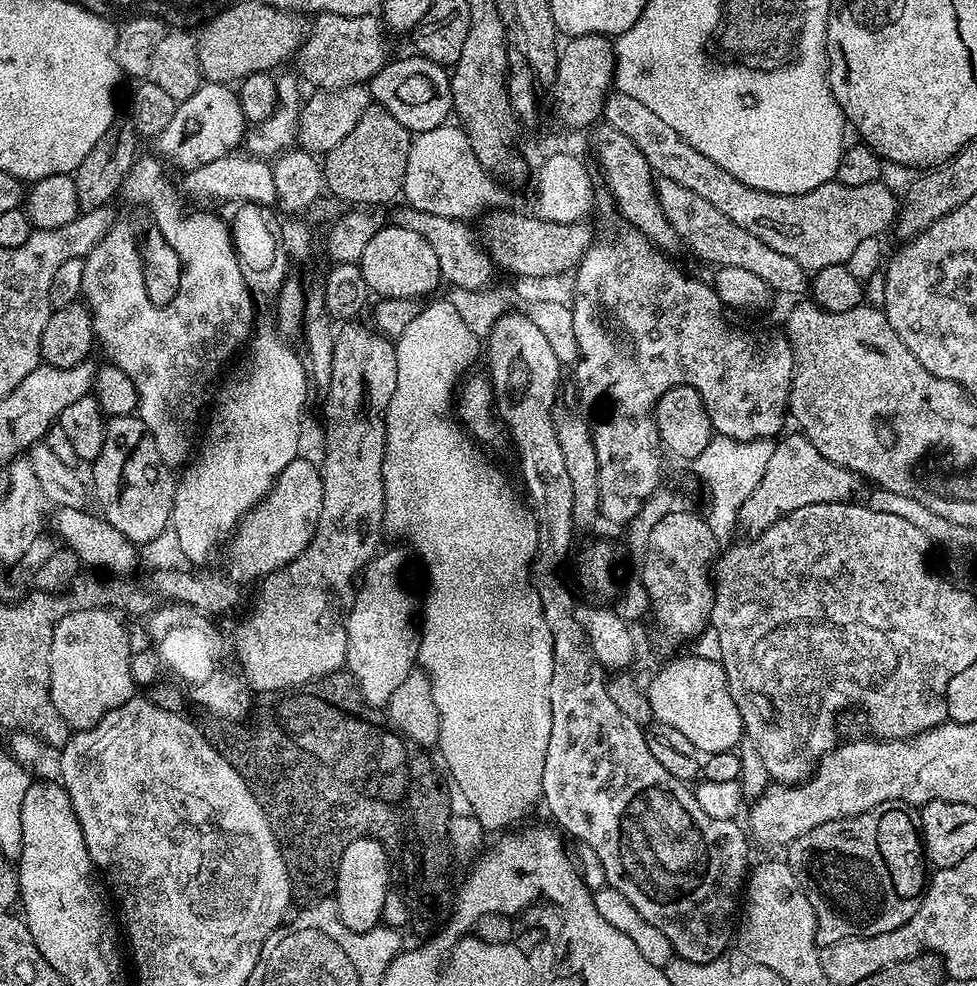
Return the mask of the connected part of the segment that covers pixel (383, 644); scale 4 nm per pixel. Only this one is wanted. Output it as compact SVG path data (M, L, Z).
M398 549L381 551L364 567L364 580L359 585L352 609L348 612L347 671L356 680L365 702L380 710L388 705L394 690L417 667L420 655L420 628L418 627L418 600L408 593L400 581L404 556Z

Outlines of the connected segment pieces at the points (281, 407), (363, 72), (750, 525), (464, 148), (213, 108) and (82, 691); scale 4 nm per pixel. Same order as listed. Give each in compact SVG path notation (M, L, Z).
M257 323L254 328L255 335L251 337L248 352L248 365L240 368L228 381L223 381L224 389L220 393L217 391L214 396L214 403L210 408L210 416L212 412L212 421L208 424L208 433L203 433L202 443L199 445L198 451L195 453L194 459L183 469L184 473L179 473L176 481L176 493L174 494L174 506L172 507L171 531L176 531L176 544L180 547L180 552L192 564L204 564L220 547L223 549L225 545L231 541L235 531L240 527L241 520L264 499L278 478L278 474L282 474L282 470L286 470L286 466L290 462L294 462L301 455L300 452L300 407L308 400L308 388L310 392L310 376L306 371L306 364L303 359L296 357L296 352L291 348L289 341L278 331L275 323L269 324Z
M322 12L315 20L311 23L308 39L294 57L295 71L305 85L313 84L313 89L326 92L355 84L367 85L389 62L388 44L384 41L386 28L379 15L339 16Z
M803 434L788 436L776 440L774 455L762 473L762 482L754 486L754 494L746 498L740 507L739 527L755 538L786 514L798 510L802 506L811 504L842 504L853 499L852 492L856 492L862 485L861 477L855 472L846 470L830 458L822 458L818 450L814 450L812 441Z
M445 122L436 129L413 135L404 183L406 196L408 192L407 207L422 210L426 214L438 214L442 218L454 218L468 222L471 221L471 216L479 217L481 214L509 207L508 196L500 189L503 187L478 162L478 158L470 146L470 138L465 134L463 127L456 125L455 128L452 122Z
M204 82L190 98L177 105L170 123L155 137L155 151L165 163L180 168L179 171L192 171L237 151L247 132L248 123L242 114L239 95L227 84Z
M80 608L66 614L62 622L54 626L54 642L50 646L50 698L54 702L54 710L62 714L69 729L92 728L107 712L137 695L138 680L134 670L132 674L134 649L130 631L120 619L121 613L111 608Z

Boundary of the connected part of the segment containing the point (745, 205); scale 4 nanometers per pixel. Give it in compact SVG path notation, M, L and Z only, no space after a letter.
M619 90L609 92L604 103L603 119L614 126L614 130L622 130L622 134L626 134L626 138L630 138L642 154L646 154L646 162L650 162L657 177L678 182L678 186L686 186L686 190L694 190L698 198L706 198L706 202L726 214L730 222L750 230L754 238L773 250L794 258L794 262L809 273L826 266L847 264L859 244L880 238L876 236L882 235L887 228L889 231L896 223L898 196L884 182L866 186L833 182L806 194L774 194L746 186L746 182L734 178L730 170L722 170L718 162L710 162L706 154L698 154L690 142L682 139L678 130L666 126L666 122L662 122L650 106L642 106L642 102L638 102L638 98L630 98L630 94L622 94Z

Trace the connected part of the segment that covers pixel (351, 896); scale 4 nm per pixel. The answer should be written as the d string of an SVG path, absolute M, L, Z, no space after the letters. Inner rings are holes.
M361 838L343 845L336 875L334 903L342 922L350 930L365 932L381 923L382 902L386 902L386 894L390 891L388 868L388 853L377 840Z

